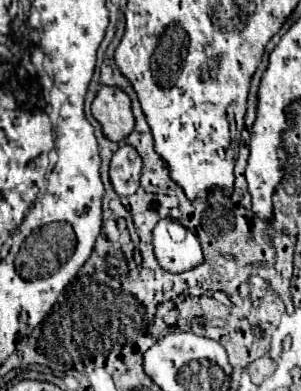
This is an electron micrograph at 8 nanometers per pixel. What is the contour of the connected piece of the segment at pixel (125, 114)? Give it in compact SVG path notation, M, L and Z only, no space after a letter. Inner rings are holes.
M102 85L92 101L92 115L102 125L102 133L110 141L126 139L134 129L130 99L118 87Z

